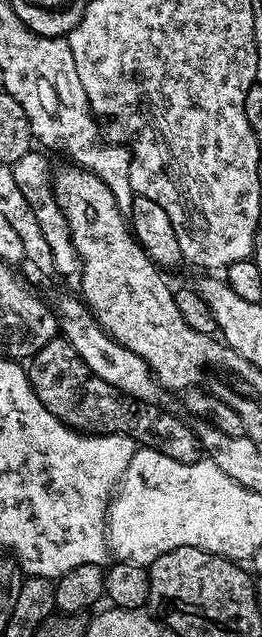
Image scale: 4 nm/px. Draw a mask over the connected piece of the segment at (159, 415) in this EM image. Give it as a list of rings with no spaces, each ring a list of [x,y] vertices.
[[[55,338],[46,343],[36,355],[29,357],[25,370],[36,398],[40,398],[53,416],[60,418],[60,422],[75,432],[124,434],[143,448],[160,450],[160,454],[176,458],[176,462],[195,464],[199,460],[200,445],[193,427],[189,428],[180,417],[165,412],[162,406],[126,396],[108,386],[108,382],[96,378],[96,374],[84,366],[80,354],[76,354],[76,350],[72,350],[64,338]]]

